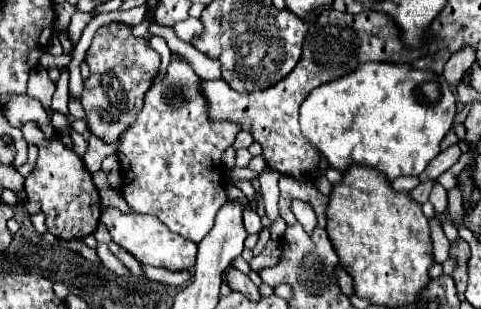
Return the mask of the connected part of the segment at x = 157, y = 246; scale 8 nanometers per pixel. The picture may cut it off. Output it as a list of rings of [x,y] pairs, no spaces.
[[[105,208],[101,214],[101,222],[109,228],[113,240],[123,246],[127,252],[131,252],[141,264],[149,266],[161,266],[171,272],[193,272],[195,268],[195,256],[197,256],[197,244],[171,232],[157,216],[149,214],[123,214],[117,208]]]

